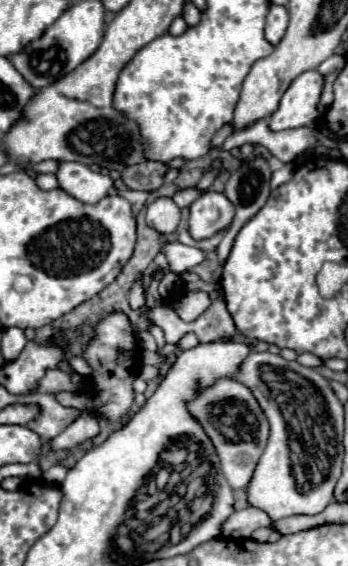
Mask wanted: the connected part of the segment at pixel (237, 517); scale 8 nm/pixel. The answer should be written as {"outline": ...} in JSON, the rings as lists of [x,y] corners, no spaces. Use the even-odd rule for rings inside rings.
{"outline":[[[244,508],[240,512],[234,512],[224,522],[224,526],[220,528],[220,536],[232,538],[232,540],[246,540],[246,538],[250,538],[250,534],[256,528],[270,526],[270,522],[272,520],[262,510],[258,510],[258,508]]]}

